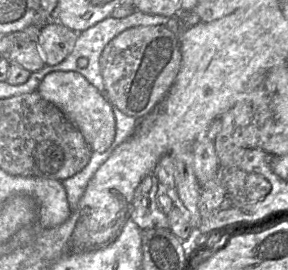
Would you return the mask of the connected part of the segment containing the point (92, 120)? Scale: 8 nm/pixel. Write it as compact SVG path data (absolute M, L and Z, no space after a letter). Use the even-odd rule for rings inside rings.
M75 71L52 72L44 77L37 92L59 108L80 131L92 152L104 152L115 137L115 117L111 103L82 75Z

